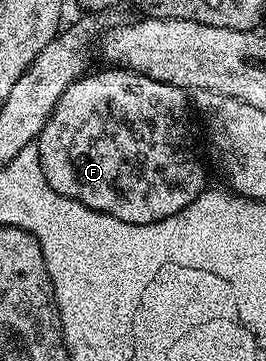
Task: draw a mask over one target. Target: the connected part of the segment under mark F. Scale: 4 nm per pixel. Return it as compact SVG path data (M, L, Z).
M107 69L111 71L99 71L88 73L82 79L71 85L57 101L49 121L44 125L42 133L37 140L39 145L39 164L43 167L45 181L59 195L69 197L73 201L81 201L89 209L99 211L103 215L112 215L126 223L156 223L165 217L173 217L173 213L181 213L185 205L189 205L208 186L207 171L199 160L197 152L191 148L191 111L188 92L181 87L174 87L161 81L153 81L148 75L139 75L135 71L126 69Z

